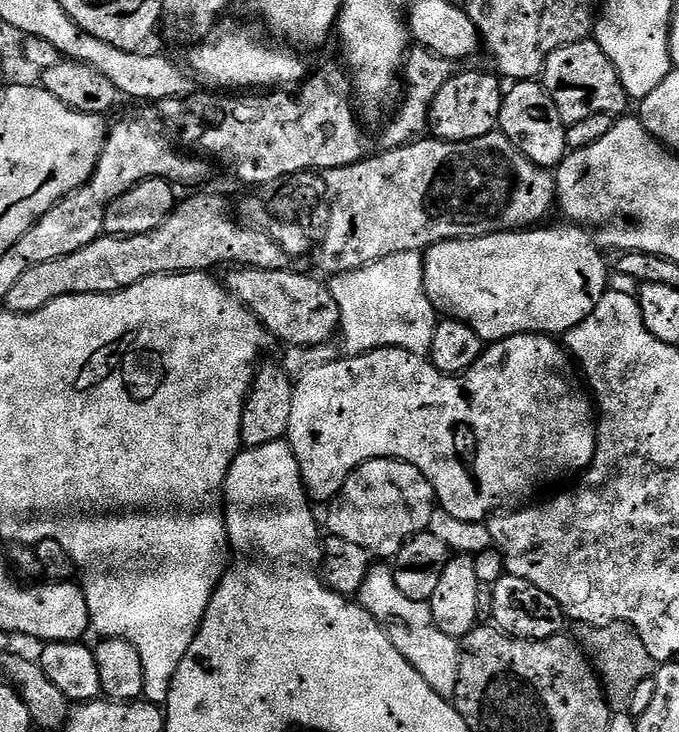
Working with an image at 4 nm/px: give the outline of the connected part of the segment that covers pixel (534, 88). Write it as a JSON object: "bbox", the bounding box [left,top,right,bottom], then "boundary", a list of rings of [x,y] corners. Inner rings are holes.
{"bbox":[499,80,569,169],"boundary":[[[522,80],[513,83],[511,87],[512,89],[504,92],[499,131],[503,132],[519,152],[526,154],[530,162],[534,162],[539,168],[555,169],[569,151],[566,142],[568,130],[564,119],[558,114],[543,83],[536,80]]]}

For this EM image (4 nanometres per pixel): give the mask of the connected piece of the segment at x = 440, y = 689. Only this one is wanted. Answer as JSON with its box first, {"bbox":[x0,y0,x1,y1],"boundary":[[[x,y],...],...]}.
{"bbox":[358,562,461,701],"boundary":[[[384,562],[373,563],[366,574],[366,582],[362,582],[360,587],[358,602],[376,619],[378,626],[386,630],[390,642],[398,646],[398,654],[402,654],[402,658],[406,658],[406,662],[410,662],[410,666],[414,666],[414,670],[426,678],[430,690],[434,690],[444,700],[451,701],[456,694],[461,645],[457,637],[442,634],[442,630],[438,630],[431,603],[406,598],[395,585],[393,569]]]}

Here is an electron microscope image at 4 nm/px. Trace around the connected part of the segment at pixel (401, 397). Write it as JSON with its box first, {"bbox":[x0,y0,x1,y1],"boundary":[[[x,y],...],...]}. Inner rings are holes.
{"bbox":[286,332,598,523],"boundary":[[[539,332],[518,334],[505,340],[497,340],[489,343],[481,352],[480,357],[465,372],[459,374],[439,372],[432,365],[431,359],[401,348],[373,348],[370,352],[359,356],[348,356],[343,358],[344,360],[334,358],[329,364],[323,364],[306,374],[302,374],[302,378],[295,381],[292,389],[290,426],[286,439],[294,450],[294,458],[300,467],[300,473],[304,479],[304,489],[308,491],[309,500],[313,502],[335,500],[344,488],[344,483],[348,481],[350,473],[359,470],[361,464],[365,464],[367,460],[402,460],[410,466],[414,466],[427,478],[439,507],[444,508],[454,518],[474,523],[487,521],[497,510],[508,506],[503,506],[503,504],[508,504],[511,500],[526,495],[539,482],[540,471],[543,468],[544,476],[548,480],[558,479],[563,472],[583,473],[584,469],[589,468],[592,464],[596,453],[598,413],[594,407],[593,397],[586,391],[585,385],[574,367],[571,355],[566,351],[565,345],[561,341],[559,344],[556,340],[559,339]]]}

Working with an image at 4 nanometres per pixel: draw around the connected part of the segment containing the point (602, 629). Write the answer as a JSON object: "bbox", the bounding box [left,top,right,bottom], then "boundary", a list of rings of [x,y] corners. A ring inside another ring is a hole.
{"bbox":[570,621,658,713],"boundary":[[[622,621],[613,624],[581,624],[573,623],[570,628],[571,639],[584,652],[584,656],[592,663],[592,668],[600,680],[604,690],[604,697],[612,713],[626,712],[638,686],[642,682],[653,679],[658,662],[646,650],[642,638],[629,624]],[[572,628],[572,632],[571,632]]]}

